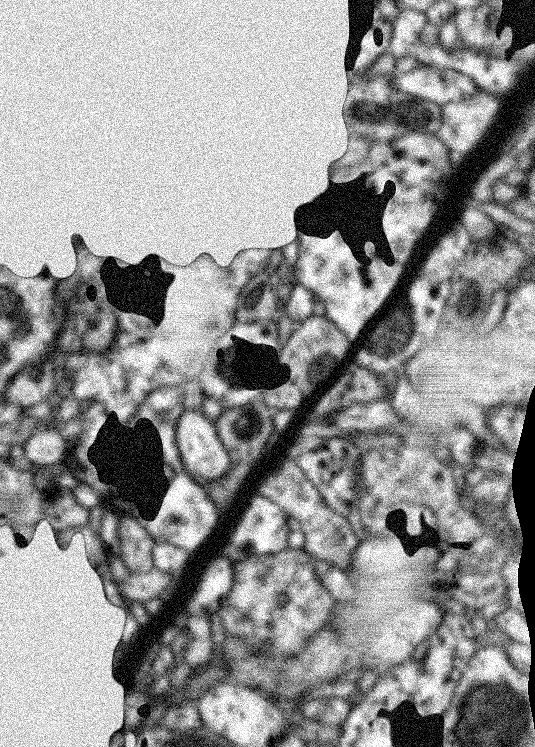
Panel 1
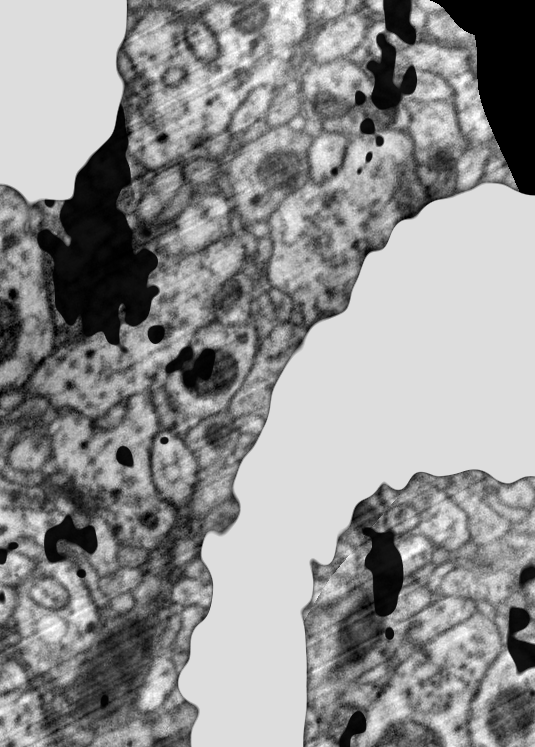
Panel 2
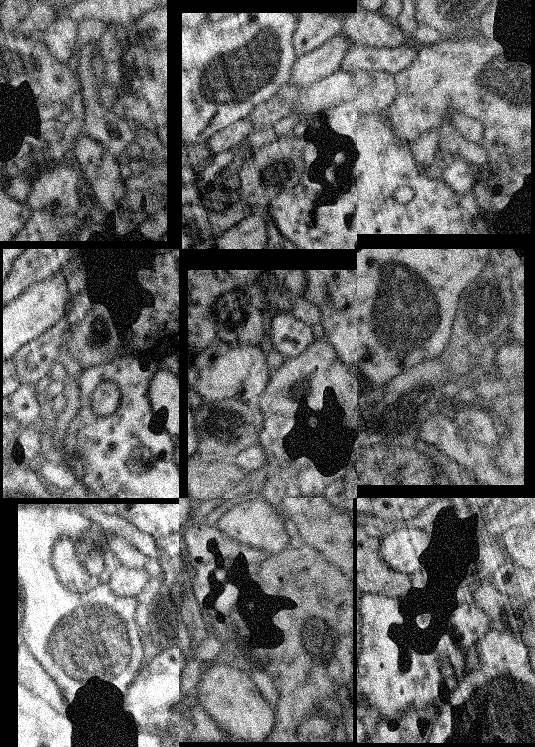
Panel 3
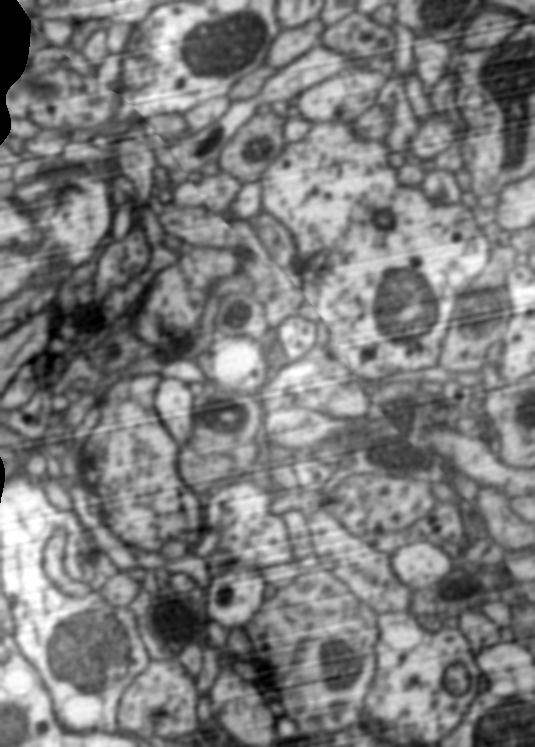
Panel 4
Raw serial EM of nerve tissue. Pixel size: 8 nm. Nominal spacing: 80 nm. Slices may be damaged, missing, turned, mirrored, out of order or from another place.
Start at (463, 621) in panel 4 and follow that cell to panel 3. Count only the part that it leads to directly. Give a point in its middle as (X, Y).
(469, 623)

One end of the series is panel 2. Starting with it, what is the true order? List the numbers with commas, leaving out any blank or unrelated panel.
2, 1, 3, 4

